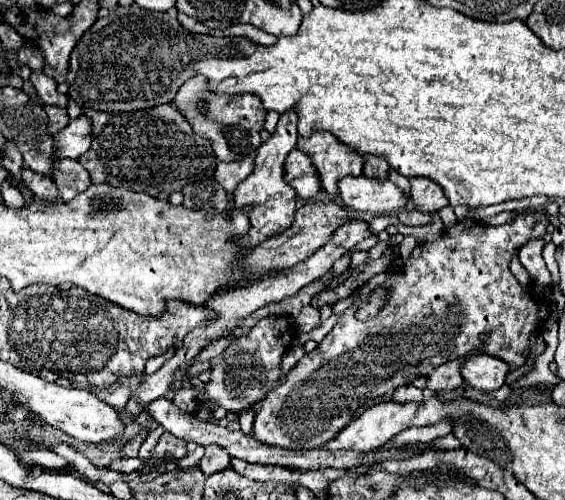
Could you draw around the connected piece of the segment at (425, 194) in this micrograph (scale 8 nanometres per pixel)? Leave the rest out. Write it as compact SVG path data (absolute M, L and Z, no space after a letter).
M427 177L411 179L411 199L413 199L415 209L421 213L437 213L441 207L449 205L445 191Z

